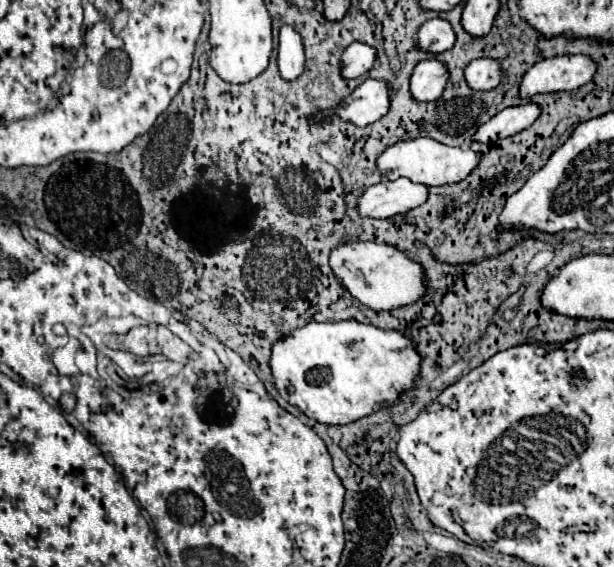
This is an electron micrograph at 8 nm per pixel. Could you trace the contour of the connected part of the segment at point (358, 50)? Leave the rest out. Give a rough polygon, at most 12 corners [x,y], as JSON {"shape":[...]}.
{"shape":[[354,42],[342,54],[342,76],[358,78],[376,62],[370,44]]}

